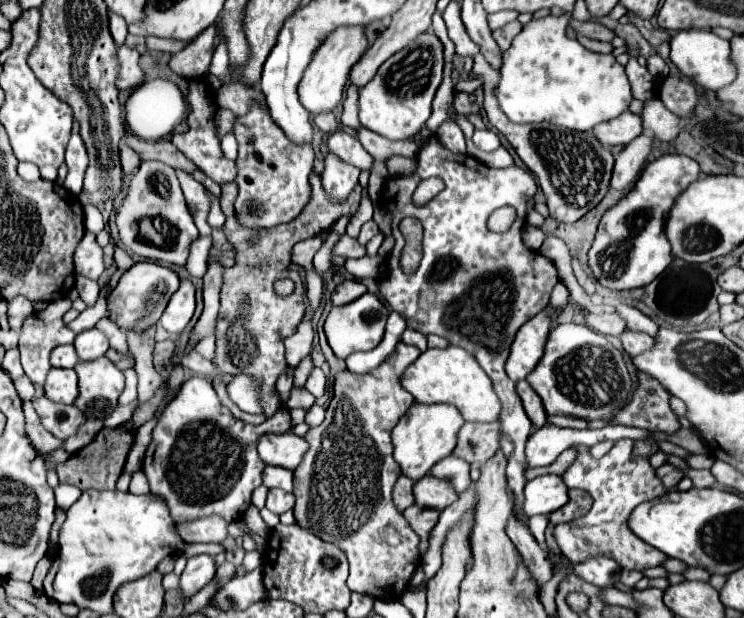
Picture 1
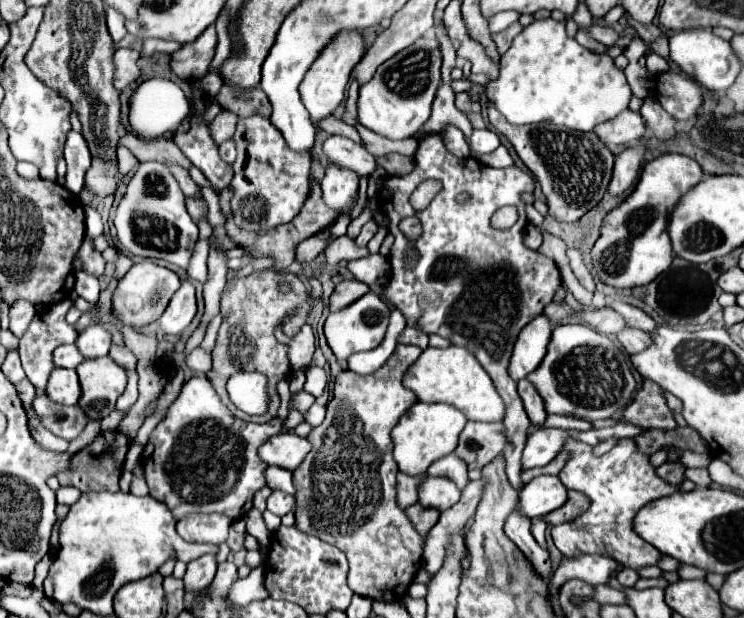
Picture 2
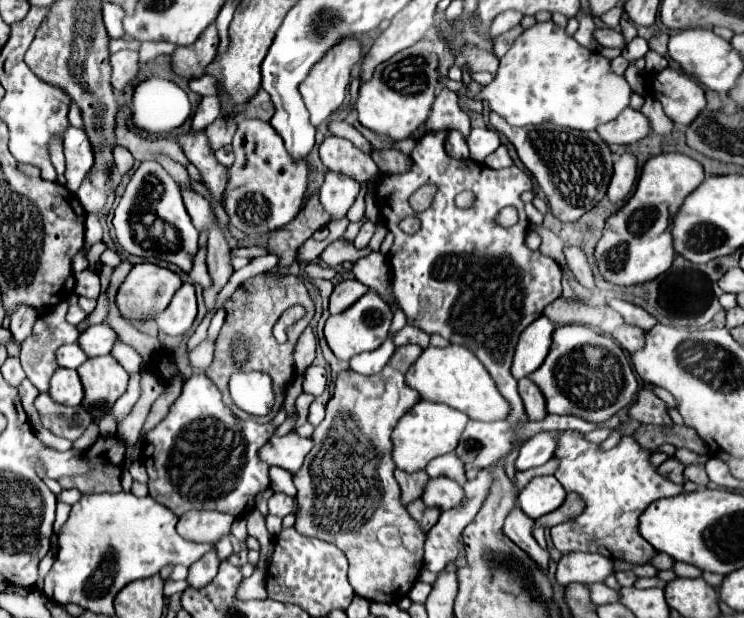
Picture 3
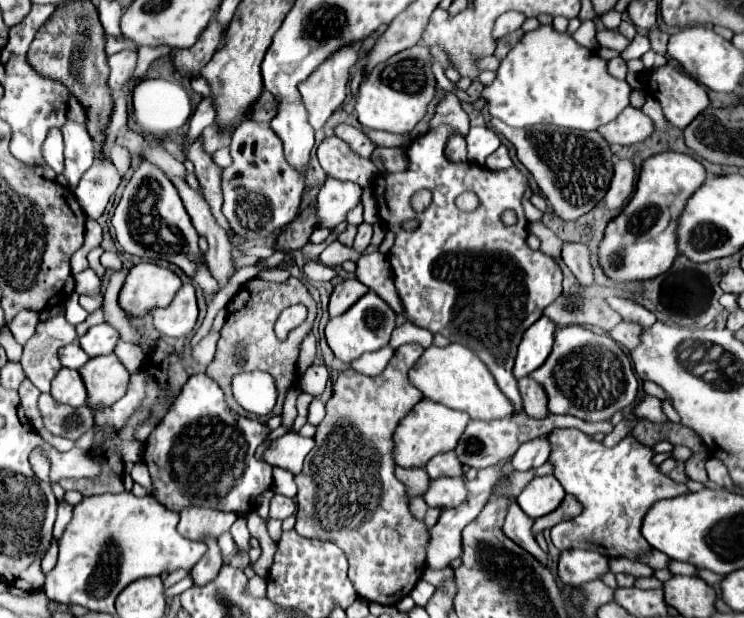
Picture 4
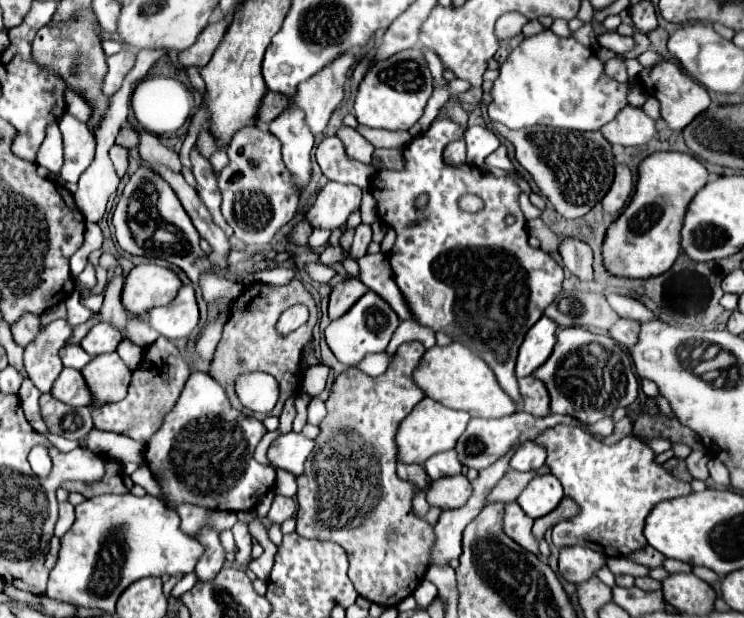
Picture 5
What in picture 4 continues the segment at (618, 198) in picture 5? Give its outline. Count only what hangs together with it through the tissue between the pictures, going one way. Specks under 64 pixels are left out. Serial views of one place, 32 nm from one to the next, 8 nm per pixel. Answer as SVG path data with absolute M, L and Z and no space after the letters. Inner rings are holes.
M618 160L614 166L614 180L610 190L604 196L604 204L608 210L620 210L628 196L634 190L634 166L630 160Z

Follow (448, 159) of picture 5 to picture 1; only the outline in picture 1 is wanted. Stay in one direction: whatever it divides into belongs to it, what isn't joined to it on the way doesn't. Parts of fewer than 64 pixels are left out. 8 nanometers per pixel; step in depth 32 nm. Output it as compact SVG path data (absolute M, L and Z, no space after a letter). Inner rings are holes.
M446 120L438 130L436 136L440 138L440 142L454 154L466 154L466 142L464 142L464 134L462 130L454 124L454 120Z

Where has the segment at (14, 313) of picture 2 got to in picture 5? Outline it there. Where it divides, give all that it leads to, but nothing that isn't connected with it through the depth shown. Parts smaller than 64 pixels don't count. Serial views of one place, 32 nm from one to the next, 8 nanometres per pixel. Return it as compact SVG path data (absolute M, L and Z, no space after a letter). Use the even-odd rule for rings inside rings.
M26 316L24 320L18 320L16 324L12 324L10 328L12 328L14 342L18 346L26 348L40 334L40 320L36 316Z

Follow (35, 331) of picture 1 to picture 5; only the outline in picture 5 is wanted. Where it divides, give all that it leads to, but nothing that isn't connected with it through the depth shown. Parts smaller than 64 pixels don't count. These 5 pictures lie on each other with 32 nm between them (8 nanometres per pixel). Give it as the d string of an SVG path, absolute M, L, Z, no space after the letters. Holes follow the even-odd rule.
M56 320L48 326L42 326L38 340L28 344L24 350L26 372L38 390L50 392L54 380L60 376L62 360L58 352L70 336L72 326L64 320Z

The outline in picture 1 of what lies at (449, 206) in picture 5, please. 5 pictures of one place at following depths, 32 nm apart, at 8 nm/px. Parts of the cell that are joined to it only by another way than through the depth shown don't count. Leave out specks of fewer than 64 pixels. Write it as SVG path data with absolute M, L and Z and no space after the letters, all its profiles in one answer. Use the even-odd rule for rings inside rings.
M432 136L428 138L418 154L416 154L416 170L408 176L398 176L398 178L388 178L384 190L380 192L378 204L380 208L384 208L386 212L392 214L392 236L396 240L390 256L388 256L388 276L384 276L386 280L380 280L380 294L386 298L386 302L392 306L392 310L400 312L408 326L422 332L422 334L438 334L438 336L446 336L446 340L450 344L462 346L466 348L476 360L478 364L484 368L484 372L490 376L494 390L498 394L498 398L502 400L502 416L500 416L500 424L504 424L504 456L508 460L508 468L506 468L506 476L508 476L508 486L510 490L518 496L516 498L516 508L514 512L522 518L526 518L520 512L520 500L522 500L522 490L526 486L524 480L524 444L532 432L532 422L528 420L524 408L522 408L522 400L516 394L516 384L508 378L504 364L510 356L510 346L514 342L516 332L520 330L520 326L524 326L530 318L534 318L538 312L542 312L548 302L550 302L550 294L554 290L554 286L560 282L558 278L558 270L554 266L552 260L548 260L546 256L542 256L540 252L532 252L530 248L524 246L522 242L522 228L526 224L526 200L534 196L536 192L536 180L530 172L524 172L518 166L508 166L502 170L496 168L488 168L482 162L478 162L472 156L458 156L448 152L448 148L442 146L442 142ZM424 178L442 178L444 180L444 190L434 196L426 206L416 208L410 198L412 192L416 190L416 186L424 180ZM500 206L514 206L518 212L516 222L512 224L510 230L506 232L492 232L488 228L488 216L500 208ZM406 216L414 216L422 222L424 226L424 238L422 238L422 262L418 266L416 272L406 274L400 266L400 256L404 250L404 236L398 230L398 224L402 218Z

